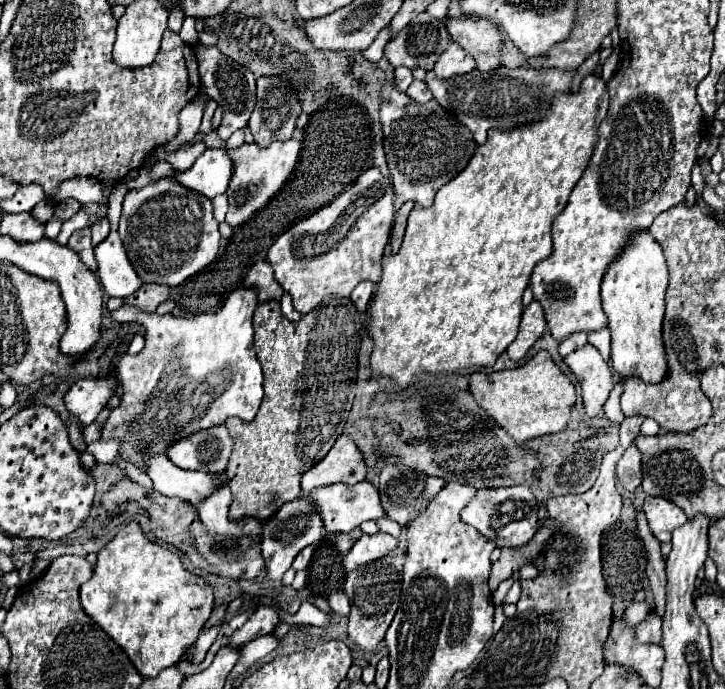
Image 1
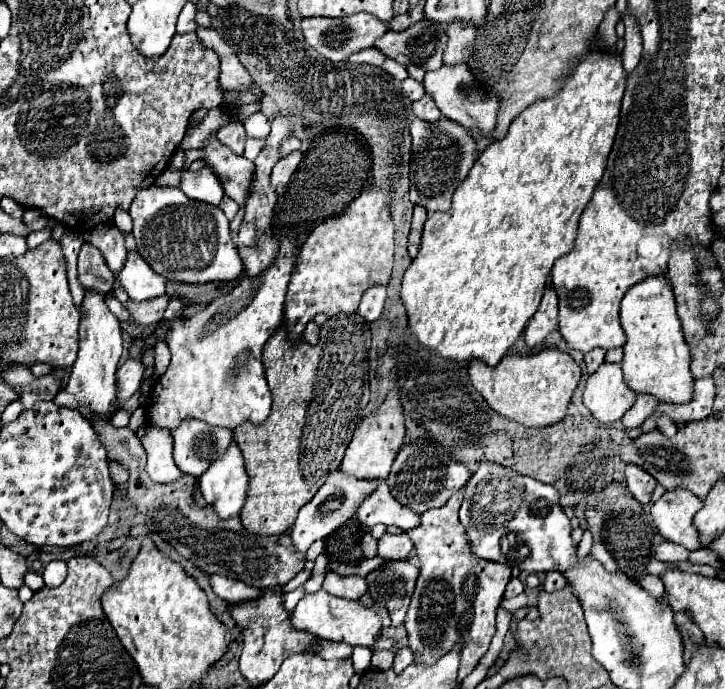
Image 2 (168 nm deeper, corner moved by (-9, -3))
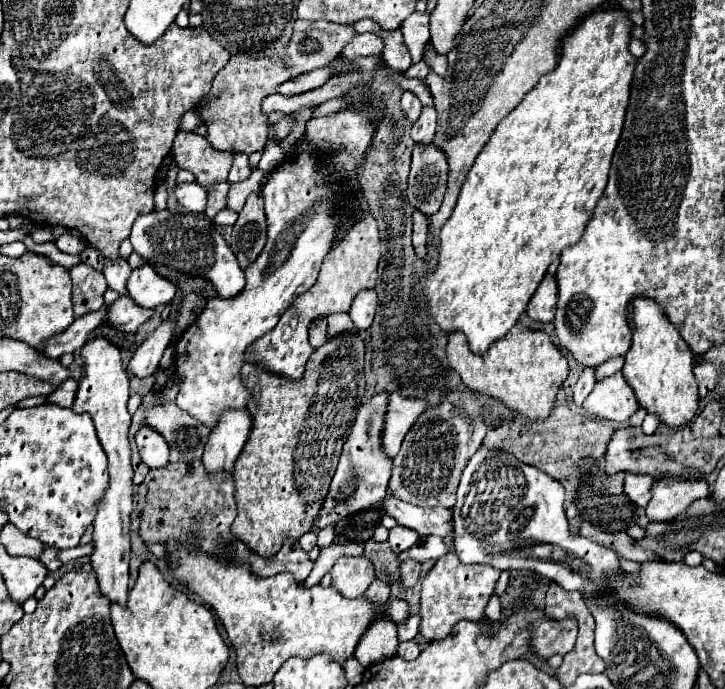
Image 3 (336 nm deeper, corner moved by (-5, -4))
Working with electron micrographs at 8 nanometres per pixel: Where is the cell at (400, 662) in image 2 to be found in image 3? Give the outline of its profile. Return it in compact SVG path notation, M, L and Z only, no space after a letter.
M415 639L401 643L399 649L397 649L397 655L399 655L401 659L405 659L405 661L413 661L413 659L417 659L419 653L421 653L421 645L419 645Z

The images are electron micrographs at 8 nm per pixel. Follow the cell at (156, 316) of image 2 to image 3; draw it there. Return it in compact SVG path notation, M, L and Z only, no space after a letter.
M121 295L115 303L109 305L109 323L115 325L119 331L135 333L139 325L153 317L155 309L143 309L131 301L131 297Z

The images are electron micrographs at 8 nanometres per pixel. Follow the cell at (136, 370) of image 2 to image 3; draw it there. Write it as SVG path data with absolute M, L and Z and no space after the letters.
M167 319L137 347L137 351L133 353L133 357L129 361L127 371L139 379L151 377L159 365L159 359L167 347L169 339L171 339L171 333L173 333L173 321Z

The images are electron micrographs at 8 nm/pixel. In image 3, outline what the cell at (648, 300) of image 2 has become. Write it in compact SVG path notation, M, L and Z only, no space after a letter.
M635 297L631 301L631 323L633 343L625 355L623 377L635 391L641 407L649 413L657 413L669 427L687 425L699 409L697 383L693 377L693 353L689 345L681 339L679 331L671 325L655 299Z

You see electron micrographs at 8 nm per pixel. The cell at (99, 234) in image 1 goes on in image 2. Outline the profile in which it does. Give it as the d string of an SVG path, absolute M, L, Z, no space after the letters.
M99 224L97 228L93 228L89 232L89 242L101 250L113 274L117 274L119 268L123 268L123 260L127 260L125 238L113 224Z

